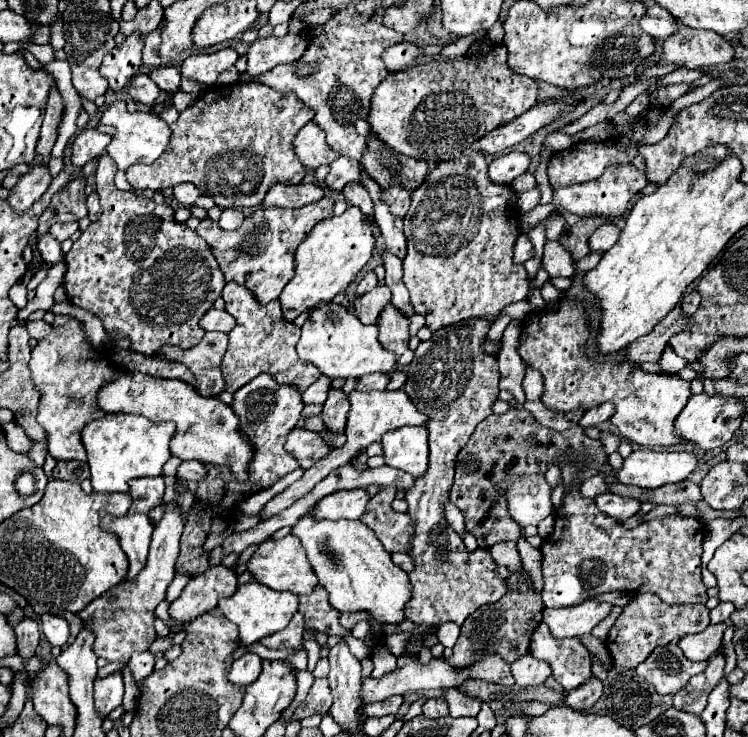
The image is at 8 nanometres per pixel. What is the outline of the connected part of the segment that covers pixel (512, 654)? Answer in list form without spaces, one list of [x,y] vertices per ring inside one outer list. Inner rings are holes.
[[[528,576],[528,590],[520,592],[518,590],[518,578],[510,578],[510,586],[506,590],[506,594],[494,602],[494,604],[486,604],[480,606],[464,624],[462,624],[462,634],[454,646],[454,654],[448,660],[450,666],[454,668],[468,668],[472,664],[476,664],[478,660],[482,660],[484,654],[498,654],[502,656],[508,664],[512,664],[518,656],[528,652],[528,642],[532,632],[538,628],[538,624],[542,622],[542,596],[540,592],[534,590],[534,584]]]

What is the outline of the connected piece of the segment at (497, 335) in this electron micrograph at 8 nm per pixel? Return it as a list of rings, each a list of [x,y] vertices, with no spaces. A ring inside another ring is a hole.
[[[508,316],[498,318],[498,320],[492,324],[490,332],[488,332],[488,340],[494,340],[494,342],[502,340],[502,334],[504,334],[504,328],[508,326],[508,322],[510,322],[510,318],[508,318]]]

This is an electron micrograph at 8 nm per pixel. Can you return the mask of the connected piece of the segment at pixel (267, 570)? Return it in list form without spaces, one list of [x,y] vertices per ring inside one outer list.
[[[292,534],[280,540],[266,540],[258,546],[258,550],[252,554],[252,558],[246,564],[246,570],[252,574],[252,578],[272,590],[286,590],[292,594],[308,594],[318,584],[316,574],[312,572],[312,566],[306,558],[306,552],[300,544],[300,540]]]

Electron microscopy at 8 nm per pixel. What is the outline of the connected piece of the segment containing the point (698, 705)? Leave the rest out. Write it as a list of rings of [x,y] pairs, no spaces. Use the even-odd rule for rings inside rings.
[[[718,654],[708,660],[708,668],[702,674],[692,676],[692,680],[678,694],[674,694],[674,708],[700,716],[702,710],[706,708],[710,692],[714,690],[714,686],[720,682],[722,676],[724,676],[724,654]]]

